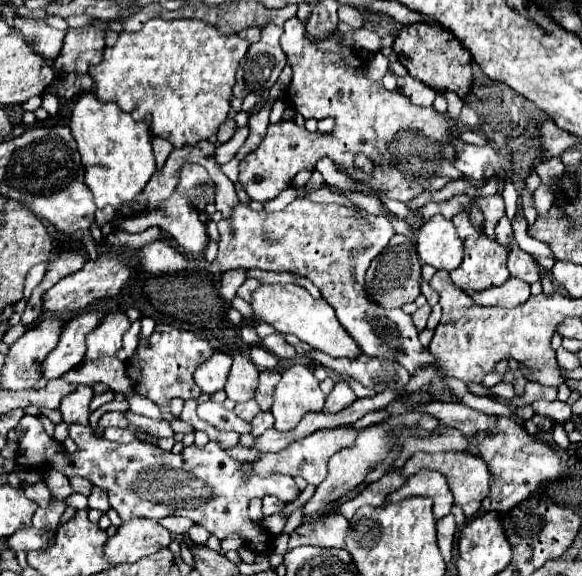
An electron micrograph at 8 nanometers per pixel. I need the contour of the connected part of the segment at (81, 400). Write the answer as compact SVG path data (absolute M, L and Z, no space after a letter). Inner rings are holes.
M80 384L74 392L70 392L60 402L60 412L64 422L76 422L76 424L88 424L88 404L94 396L92 386Z

